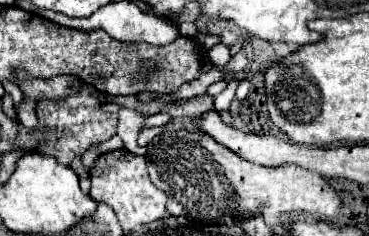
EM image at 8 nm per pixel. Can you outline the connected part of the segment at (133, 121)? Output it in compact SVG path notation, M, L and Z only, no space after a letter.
M122 108L120 114L118 114L118 136L122 136L124 148L128 152L134 152L134 154L140 156L147 154L146 148L138 146L138 142L136 142L144 122L146 122L146 114L134 112L130 108Z

